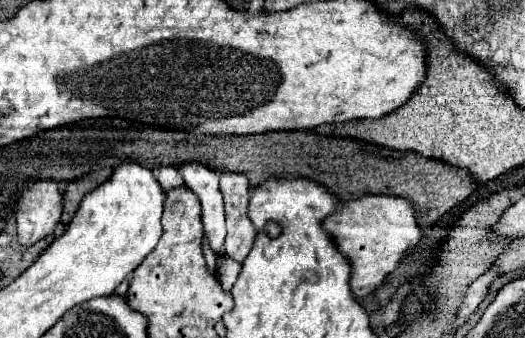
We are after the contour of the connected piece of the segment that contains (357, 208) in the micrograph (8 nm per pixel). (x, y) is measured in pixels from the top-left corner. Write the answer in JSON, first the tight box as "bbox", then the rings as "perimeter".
{"bbox":[324,195,422,295],"perimeter":[[[366,195],[346,201],[342,209],[324,221],[324,227],[352,263],[350,287],[354,295],[370,295],[382,285],[388,273],[400,265],[402,257],[412,253],[412,247],[416,247],[422,237],[414,217],[414,205],[408,199],[394,195]]]}

